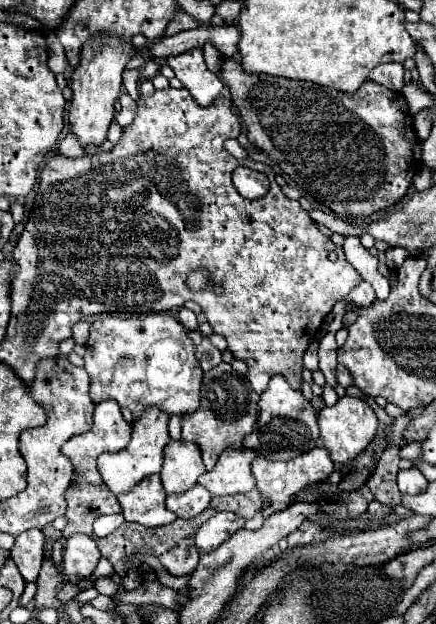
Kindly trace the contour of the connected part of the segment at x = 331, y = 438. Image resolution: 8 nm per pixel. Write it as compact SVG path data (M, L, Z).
M343 397L337 401L337 405L323 407L319 411L319 431L321 435L317 445L325 447L331 453L331 459L335 463L347 463L347 461L353 461L353 457L357 457L361 451L365 451L369 443L375 439L377 417L363 399Z

